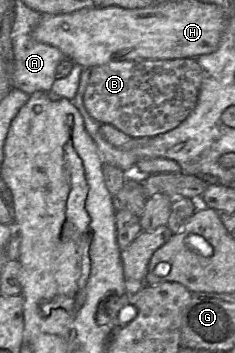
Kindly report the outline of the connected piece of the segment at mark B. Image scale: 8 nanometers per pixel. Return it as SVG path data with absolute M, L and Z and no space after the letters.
M195 58L117 60L91 70L83 103L101 125L112 125L132 138L153 137L177 127L194 109L202 81Z

